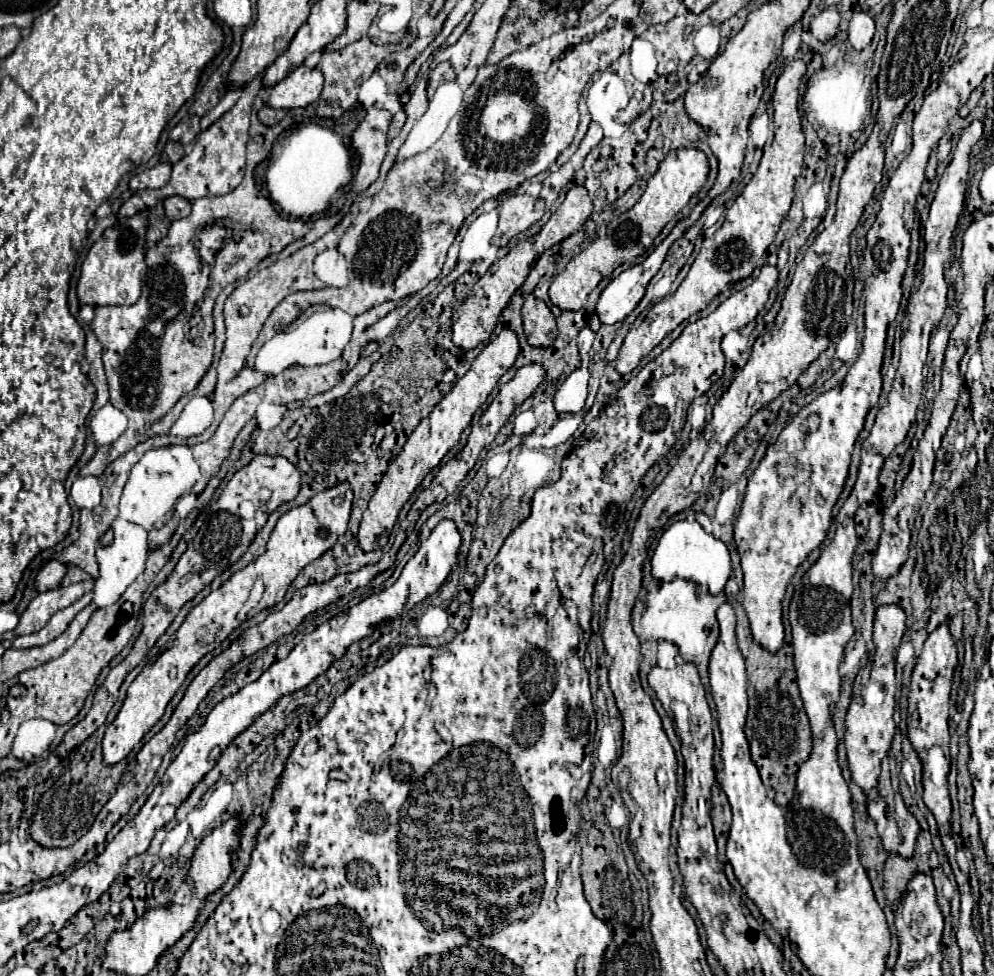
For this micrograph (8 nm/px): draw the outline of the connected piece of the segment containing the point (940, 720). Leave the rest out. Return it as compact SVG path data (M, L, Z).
M943 624L939 630L931 632L921 656L917 658L917 664L911 674L911 686L909 686L909 712L907 712L907 734L909 742L913 744L917 756L921 760L927 758L927 750L933 746L939 746L943 750L949 750L949 692L951 692L951 678L957 668L957 648L949 634L949 628Z

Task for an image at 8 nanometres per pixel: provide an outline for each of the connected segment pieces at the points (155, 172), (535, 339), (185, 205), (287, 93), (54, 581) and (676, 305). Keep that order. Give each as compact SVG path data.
M157 164L155 168L143 172L143 174L137 174L131 178L129 182L129 188L131 190L151 190L151 188L161 188L169 182L169 176L171 176L171 164Z
M529 294L525 298L521 314L523 314L523 328L531 346L543 348L555 342L557 322L541 298L535 298L533 294Z
M169 196L165 198L165 214L169 220L179 220L191 214L191 202L181 196Z
M299 66L295 72L291 72L287 78L283 78L271 88L269 106L281 110L309 106L319 98L321 88L323 88L321 72L317 68Z
M51 560L51 562L47 562L47 564L39 570L39 574L37 574L37 578L35 578L35 586L37 586L39 592L55 590L55 588L61 586L65 574L67 574L67 566L65 566L63 562Z
M793 60L785 66L773 94L773 108L775 108L773 122L777 128L775 128L771 152L763 154L755 176L745 186L741 196L737 196L737 200L727 210L723 226L711 238L703 240L701 252L695 258L687 278L679 284L679 288L671 296L665 296L659 304L655 304L647 312L639 328L629 330L619 350L619 356L615 360L617 362L615 368L619 374L629 374L633 368L637 368L639 362L683 320L707 308L707 304L715 296L719 296L729 284L745 280L747 276L751 276L753 268L763 262L763 254L767 252L783 218L791 208L793 184L797 176L801 176L801 168L803 168L805 136L801 132L801 120L799 120L799 86L803 76L805 76L803 60Z

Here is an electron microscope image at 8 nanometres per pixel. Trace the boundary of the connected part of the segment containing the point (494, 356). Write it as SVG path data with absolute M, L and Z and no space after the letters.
M503 330L493 342L489 342L483 352L473 360L471 370L455 382L451 392L443 396L443 400L433 408L433 412L419 422L415 432L407 438L403 450L395 458L395 462L389 466L387 474L379 482L373 498L369 500L367 510L363 512L363 520L359 524L359 546L365 552L383 548L389 540L389 534L393 530L393 524L397 520L399 510L405 506L405 502L411 498L415 488L423 482L423 478L443 460L443 456L459 444L461 432L471 424L473 414L485 404L491 390L497 386L499 378L513 366L515 358L519 356L519 340L513 330Z

